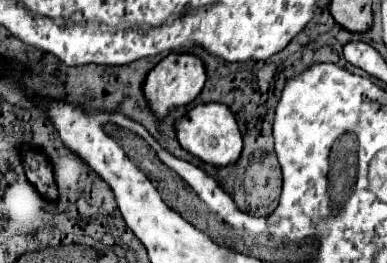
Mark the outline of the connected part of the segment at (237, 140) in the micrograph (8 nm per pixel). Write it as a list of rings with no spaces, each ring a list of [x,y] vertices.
[[[206,103],[190,109],[178,123],[176,123],[176,137],[188,153],[198,157],[204,163],[210,163],[214,167],[228,167],[232,163],[238,163],[242,155],[242,135],[238,129],[238,123],[232,115],[232,111],[222,103]]]

